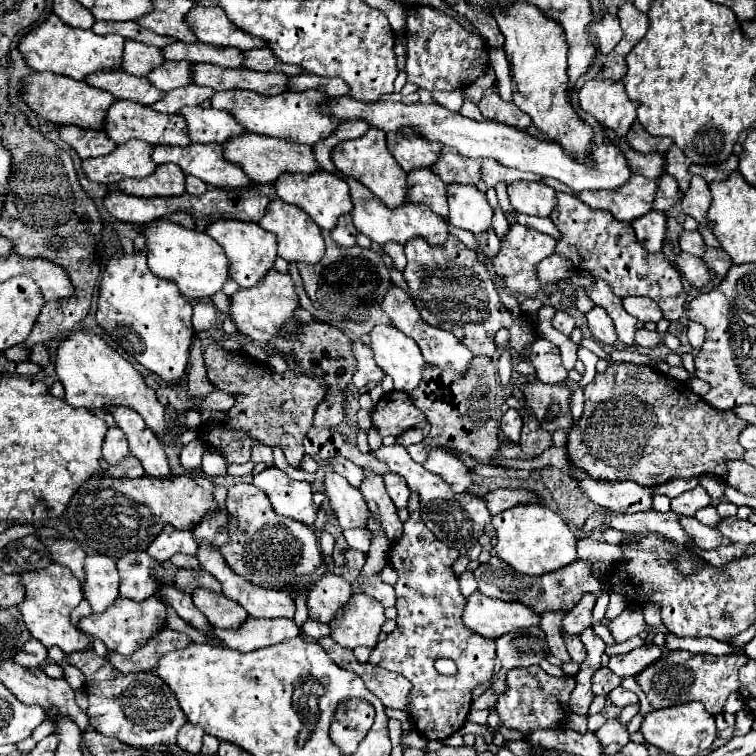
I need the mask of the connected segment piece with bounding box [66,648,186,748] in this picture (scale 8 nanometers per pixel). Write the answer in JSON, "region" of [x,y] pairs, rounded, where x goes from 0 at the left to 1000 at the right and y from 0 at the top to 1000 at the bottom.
{"region":[[[122,857],[111,862],[90,865],[90,878],[101,881],[111,897],[111,915],[116,921],[116,952],[138,974],[151,974],[159,981],[180,989],[206,987],[206,984],[233,984],[233,974],[243,960],[246,950],[235,934],[233,921],[204,889],[188,892],[161,892],[153,889],[138,870],[132,870]]]}

